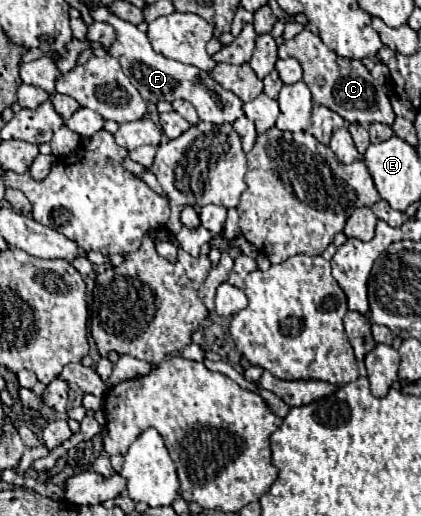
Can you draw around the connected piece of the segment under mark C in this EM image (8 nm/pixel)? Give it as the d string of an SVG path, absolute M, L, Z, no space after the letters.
M302 30L298 36L294 36L292 40L286 40L280 46L280 58L288 58L288 56L296 58L304 68L304 80L310 84L310 92L316 104L322 104L334 110L348 122L368 122L368 124L380 122L380 124L392 126L396 114L390 106L390 100L384 92L382 92L382 98L380 96L376 98L374 78L370 76L368 68L362 62L340 58L330 48L326 48L326 44L310 30Z

